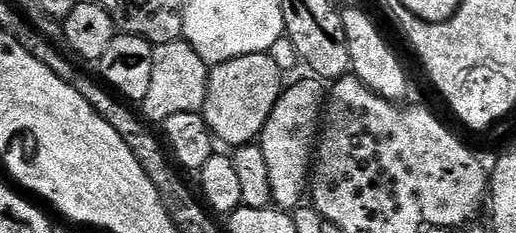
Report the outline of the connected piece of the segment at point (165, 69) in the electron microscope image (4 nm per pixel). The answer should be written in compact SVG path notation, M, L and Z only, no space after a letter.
M182 39L154 46L151 54L153 71L149 79L149 91L141 102L142 116L148 122L162 123L169 119L169 115L200 112L207 94L208 65Z

